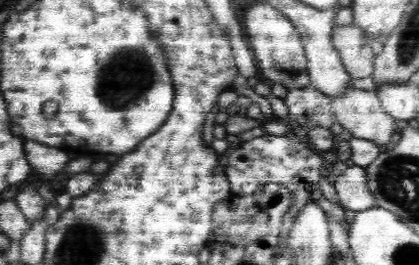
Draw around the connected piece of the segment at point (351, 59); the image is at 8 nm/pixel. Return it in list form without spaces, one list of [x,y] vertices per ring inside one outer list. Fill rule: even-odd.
[[[354,23],[349,26],[333,24],[331,42],[341,56],[345,71],[355,80],[373,75],[376,55],[369,45],[369,40]]]

